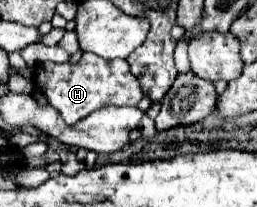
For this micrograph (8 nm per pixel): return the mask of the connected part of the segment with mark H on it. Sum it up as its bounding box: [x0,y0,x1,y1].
[34,52,142,124]

